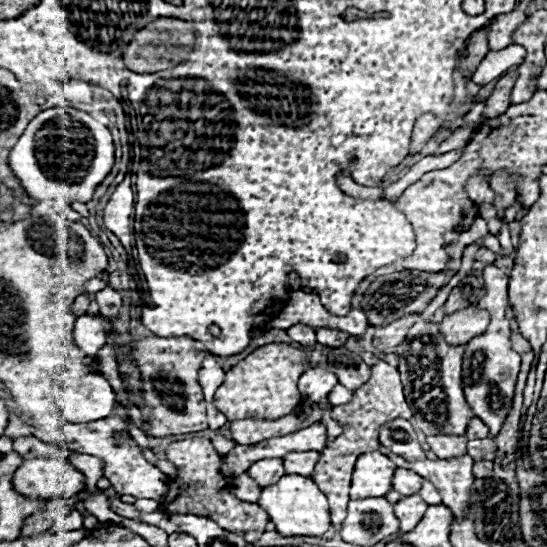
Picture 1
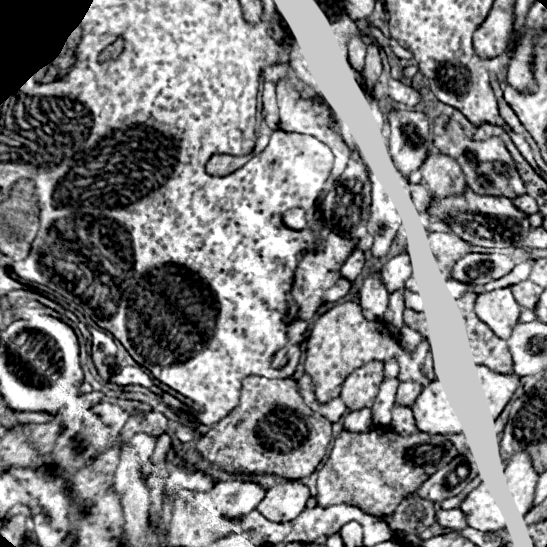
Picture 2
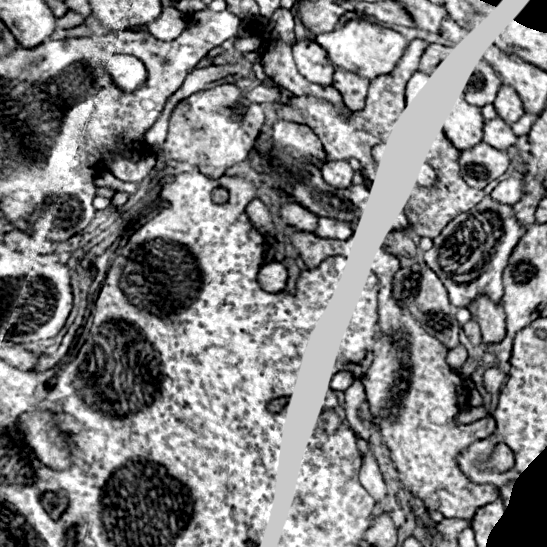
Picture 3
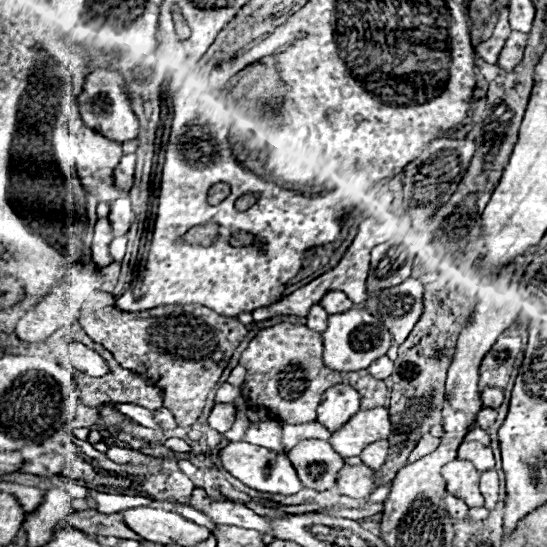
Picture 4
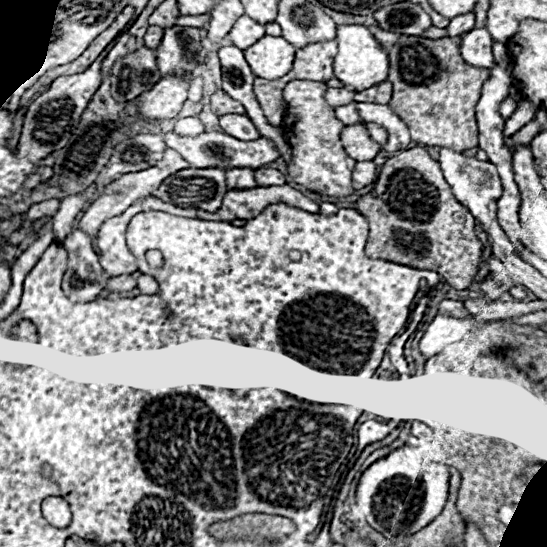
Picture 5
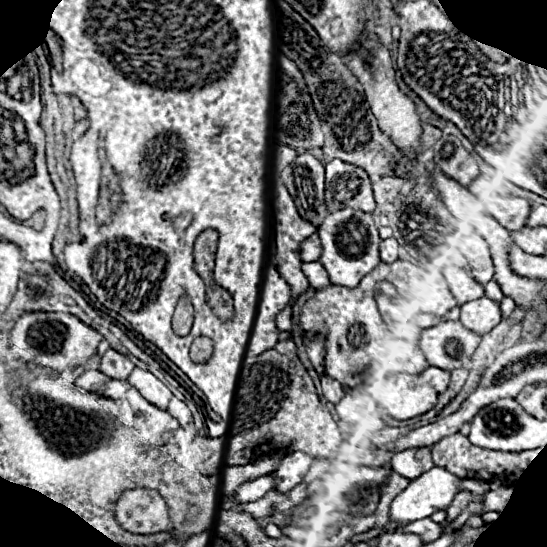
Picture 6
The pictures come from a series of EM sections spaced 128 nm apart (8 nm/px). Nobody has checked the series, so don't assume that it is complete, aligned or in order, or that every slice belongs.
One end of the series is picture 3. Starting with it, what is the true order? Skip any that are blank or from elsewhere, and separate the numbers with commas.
3, 1, 2, 5, 6, 4

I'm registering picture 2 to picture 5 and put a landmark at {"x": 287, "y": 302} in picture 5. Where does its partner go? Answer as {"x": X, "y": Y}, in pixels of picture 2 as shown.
{"x": 208, "y": 282}

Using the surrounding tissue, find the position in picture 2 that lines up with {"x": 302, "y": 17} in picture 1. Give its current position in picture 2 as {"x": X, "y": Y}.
{"x": 73, "y": 100}

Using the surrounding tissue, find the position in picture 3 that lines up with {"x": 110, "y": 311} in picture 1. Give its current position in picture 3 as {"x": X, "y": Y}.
{"x": 118, "y": 173}

